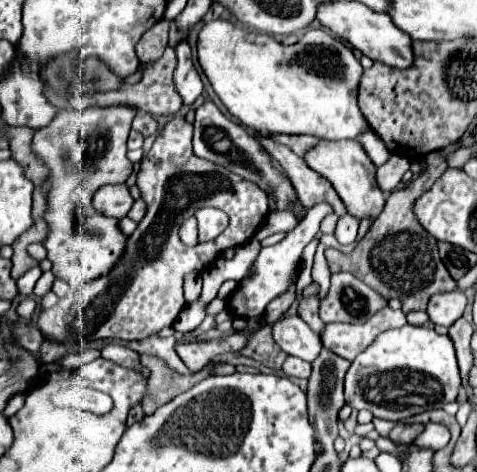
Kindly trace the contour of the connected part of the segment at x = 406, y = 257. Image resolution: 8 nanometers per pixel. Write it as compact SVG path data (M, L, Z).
M451 143L447 149L429 153L425 157L427 167L423 169L423 173L417 179L413 179L409 185L405 185L403 189L395 189L389 195L383 213L379 215L379 219L373 221L367 235L355 245L355 249L349 255L329 247L325 251L325 259L327 259L331 273L349 271L355 277L363 277L363 283L367 283L371 289L375 289L385 299L397 297L403 303L405 313L425 311L429 299L435 293L455 291L457 283L455 279L451 279L451 275L447 273L437 253L437 241L419 225L419 221L415 219L411 211L411 203L421 195L421 191L427 191L431 183L439 179L439 175L443 175L443 171L449 167L447 155L457 149L459 149L459 143Z

